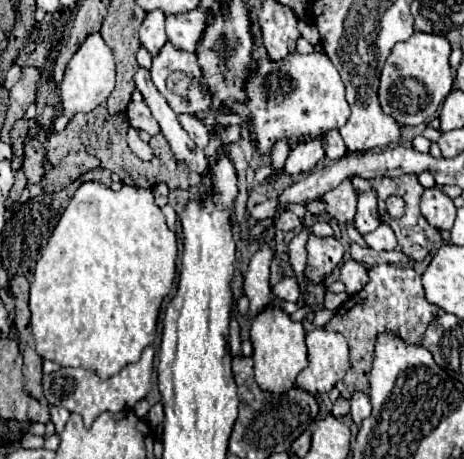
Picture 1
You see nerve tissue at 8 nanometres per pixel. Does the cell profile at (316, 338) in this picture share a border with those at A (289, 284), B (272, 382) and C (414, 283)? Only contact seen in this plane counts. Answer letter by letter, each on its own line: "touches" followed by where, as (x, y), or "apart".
A: apart
B: touches (307, 358)
C: touches (348, 349)

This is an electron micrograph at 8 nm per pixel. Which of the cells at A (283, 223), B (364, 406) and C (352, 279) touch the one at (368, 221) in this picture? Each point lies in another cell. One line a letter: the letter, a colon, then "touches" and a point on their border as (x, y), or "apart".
A: apart
B: apart
C: apart

